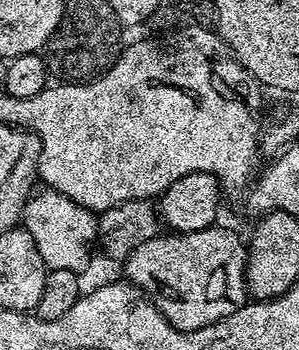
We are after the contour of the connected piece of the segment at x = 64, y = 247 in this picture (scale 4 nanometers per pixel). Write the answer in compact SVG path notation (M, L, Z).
M53 191L35 192L22 210L21 224L36 239L40 255L47 270L72 269L81 270L81 265L90 257L90 244L95 244L98 236L98 222L95 214L65 197L63 193Z

